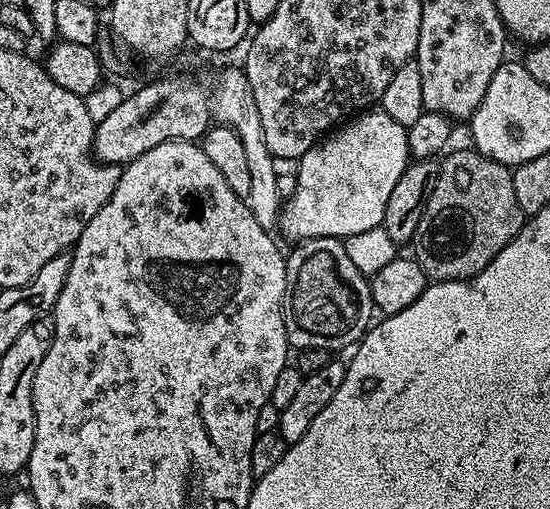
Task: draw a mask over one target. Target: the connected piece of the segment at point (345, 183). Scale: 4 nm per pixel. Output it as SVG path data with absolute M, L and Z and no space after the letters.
M381 110L360 111L354 118L340 123L326 139L315 143L297 161L297 188L293 196L287 198L282 205L278 231L283 231L291 242L302 242L322 236L346 238L361 234L361 230L380 227L385 206L389 202L389 194L393 194L393 186L397 186L397 178L401 178L408 163L407 129L393 122L393 118L389 118L389 114Z

